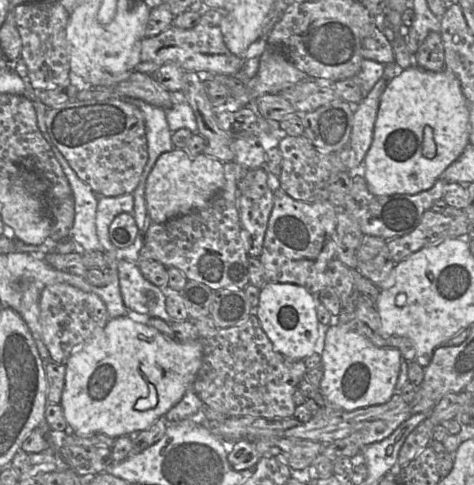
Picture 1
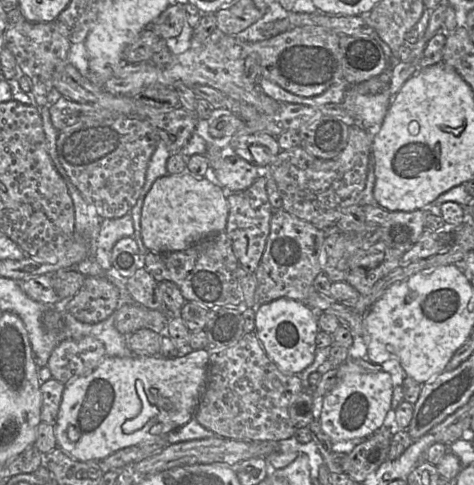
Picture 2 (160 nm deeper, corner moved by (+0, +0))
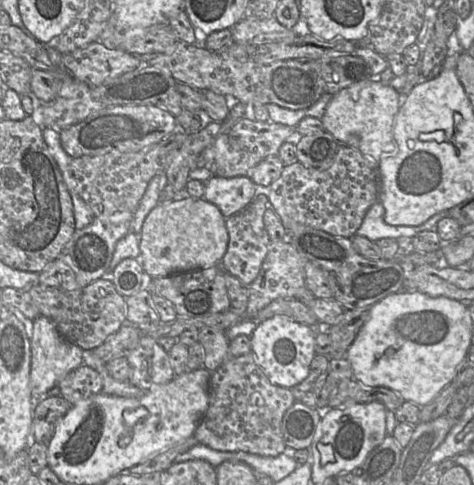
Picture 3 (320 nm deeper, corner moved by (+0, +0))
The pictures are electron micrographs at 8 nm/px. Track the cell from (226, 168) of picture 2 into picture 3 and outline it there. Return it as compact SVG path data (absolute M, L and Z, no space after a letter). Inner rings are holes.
M213 175L206 182L204 199L216 205L228 218L251 203L255 189L256 184L249 176L224 178Z

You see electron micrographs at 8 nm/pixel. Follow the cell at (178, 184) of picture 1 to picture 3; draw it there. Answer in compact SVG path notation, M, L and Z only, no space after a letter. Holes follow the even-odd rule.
M204 198L159 202L146 217L140 251L143 269L153 279L221 264L228 248L226 218Z

